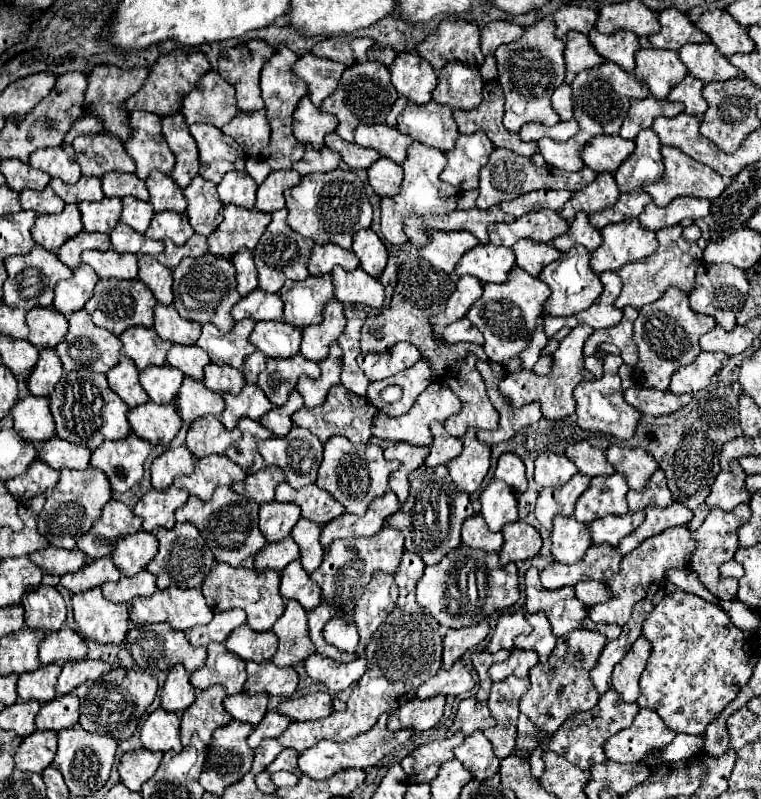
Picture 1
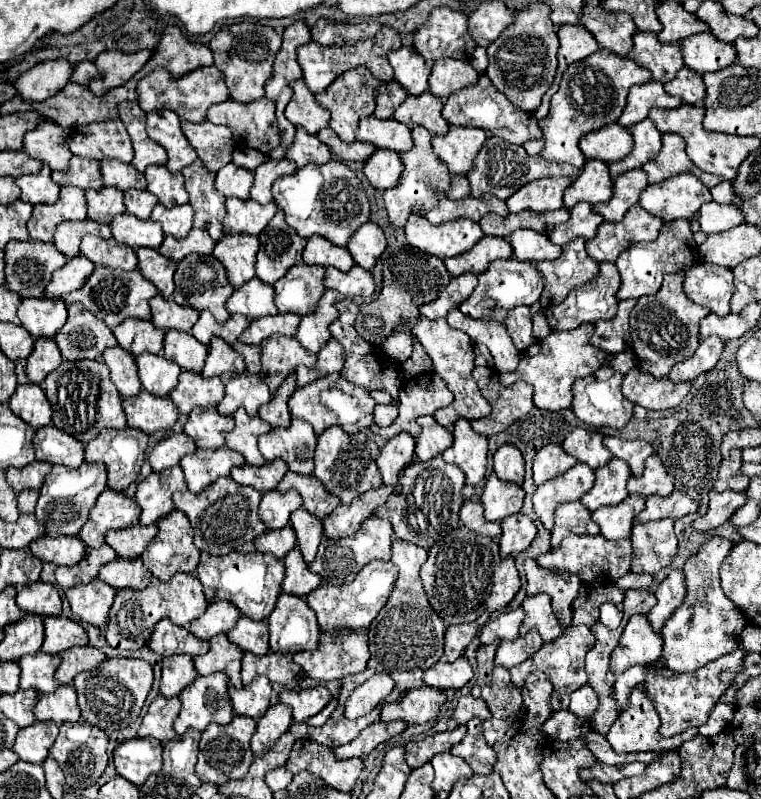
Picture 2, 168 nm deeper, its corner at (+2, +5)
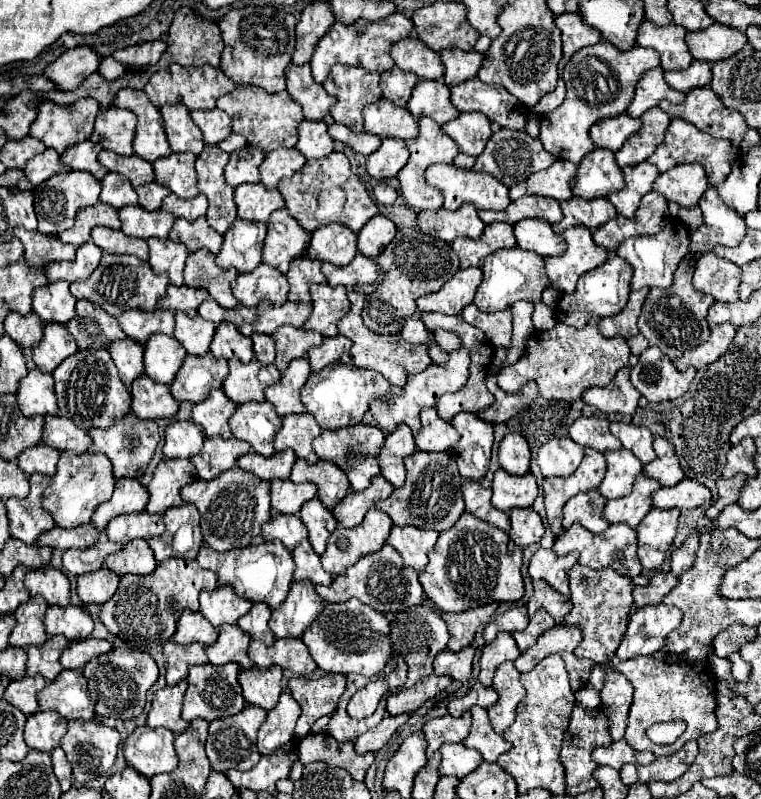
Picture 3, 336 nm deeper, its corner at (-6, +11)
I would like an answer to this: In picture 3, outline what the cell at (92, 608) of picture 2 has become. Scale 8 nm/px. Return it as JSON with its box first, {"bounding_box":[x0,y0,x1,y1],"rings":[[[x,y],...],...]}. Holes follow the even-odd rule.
{"bounding_box":[77,568,119,604],"rings":[[[99,568],[97,572],[81,574],[77,578],[77,594],[83,604],[105,604],[117,590],[119,576],[109,568]]]}

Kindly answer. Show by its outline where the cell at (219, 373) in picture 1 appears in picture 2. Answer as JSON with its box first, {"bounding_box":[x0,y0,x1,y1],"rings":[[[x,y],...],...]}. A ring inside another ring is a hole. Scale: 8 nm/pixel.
{"bounding_box":[201,338,245,378],"rings":[[[213,338],[209,344],[209,356],[201,370],[201,376],[211,378],[211,376],[221,376],[225,372],[241,374],[245,372],[245,362],[241,354],[237,354],[229,344],[225,344],[225,340]]]}

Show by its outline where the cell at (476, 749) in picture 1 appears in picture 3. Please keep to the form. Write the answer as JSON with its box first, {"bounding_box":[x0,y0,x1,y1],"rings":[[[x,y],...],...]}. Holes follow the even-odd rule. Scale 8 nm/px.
{"bounding_box":[463,706,511,762],"rings":[[[473,706],[471,714],[473,714],[471,732],[463,740],[463,744],[469,746],[469,748],[479,750],[481,756],[483,756],[483,760],[495,762],[501,754],[505,754],[511,748],[511,744],[493,730],[493,726],[491,726],[491,722],[487,718],[487,710],[485,708]]]}

